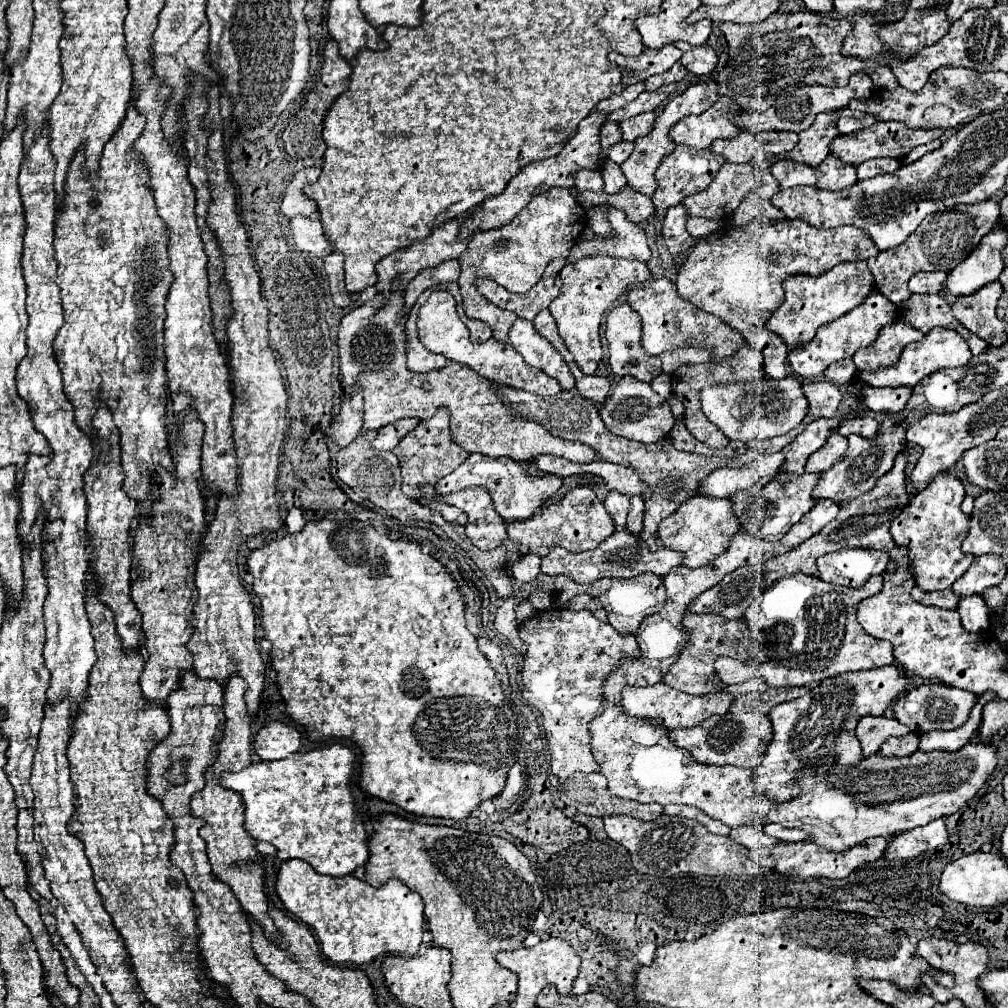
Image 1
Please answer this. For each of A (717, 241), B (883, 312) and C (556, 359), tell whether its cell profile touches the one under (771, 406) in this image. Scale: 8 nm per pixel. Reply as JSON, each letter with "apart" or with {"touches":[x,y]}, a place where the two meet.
{"A":{"touches":[777,378]},"B":{"touches":[796,375]},"C":"apart"}

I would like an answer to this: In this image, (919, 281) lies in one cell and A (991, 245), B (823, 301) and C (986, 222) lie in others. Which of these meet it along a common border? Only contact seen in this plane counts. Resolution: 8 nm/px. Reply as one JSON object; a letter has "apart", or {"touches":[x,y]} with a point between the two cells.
{"A":{"touches":[944,281]},"B":"apart","C":{"touches":[922,270]}}

